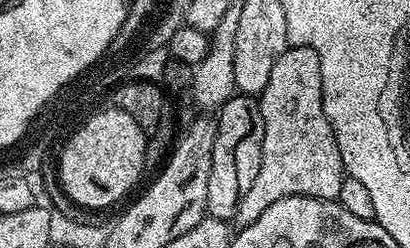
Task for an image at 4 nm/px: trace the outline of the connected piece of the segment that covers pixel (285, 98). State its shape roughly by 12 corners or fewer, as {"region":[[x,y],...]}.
{"region":[[288,46],[258,96],[261,169],[234,222],[285,197],[338,200],[321,61]]}

